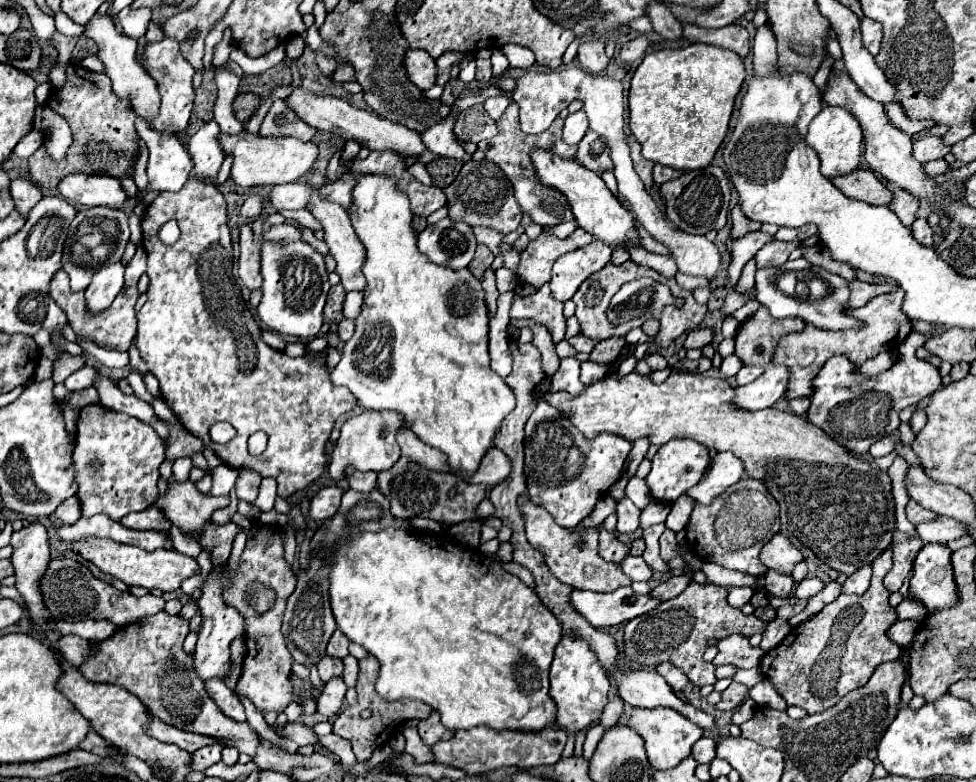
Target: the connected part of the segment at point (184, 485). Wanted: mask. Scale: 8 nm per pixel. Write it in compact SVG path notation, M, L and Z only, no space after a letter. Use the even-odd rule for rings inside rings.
M170 476L166 494L156 498L156 506L162 510L162 514L176 524L180 530L196 532L204 528L204 522L210 520L212 512L220 506L228 506L230 496L204 496L196 490L192 482L178 482L174 476Z

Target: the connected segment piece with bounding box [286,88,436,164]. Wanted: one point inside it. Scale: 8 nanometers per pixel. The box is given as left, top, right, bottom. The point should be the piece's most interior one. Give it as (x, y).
(327, 113)

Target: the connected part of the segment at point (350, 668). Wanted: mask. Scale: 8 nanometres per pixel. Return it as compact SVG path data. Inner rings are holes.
M346 656L344 660L344 682L348 688L352 688L356 684L356 676L358 676L358 660L354 656Z

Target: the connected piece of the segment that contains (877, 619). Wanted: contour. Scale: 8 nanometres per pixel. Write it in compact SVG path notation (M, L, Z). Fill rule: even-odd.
M888 548L872 564L872 584L860 598L840 594L834 602L808 622L798 624L788 636L760 662L760 672L768 678L788 706L800 706L808 714L816 714L834 706L848 692L864 686L882 662L898 660L902 650L886 632L898 620L896 610L888 604L888 590L882 584L884 574L892 568L892 550Z

